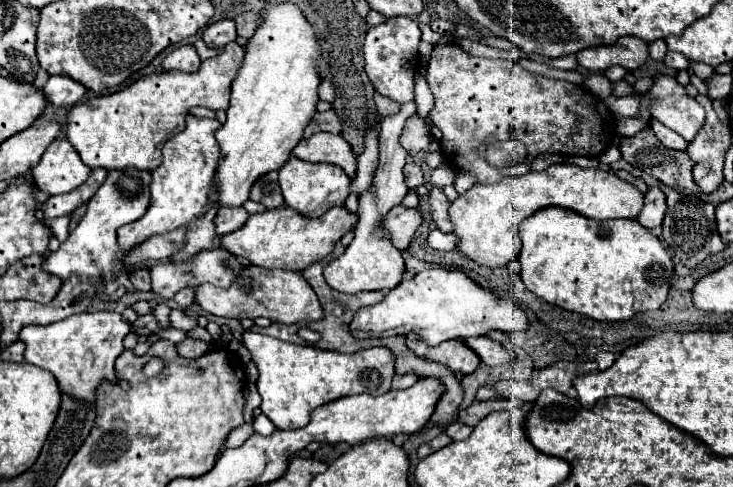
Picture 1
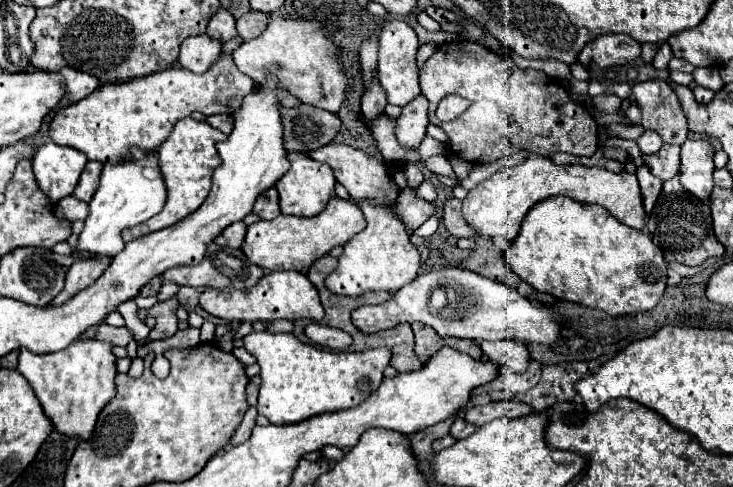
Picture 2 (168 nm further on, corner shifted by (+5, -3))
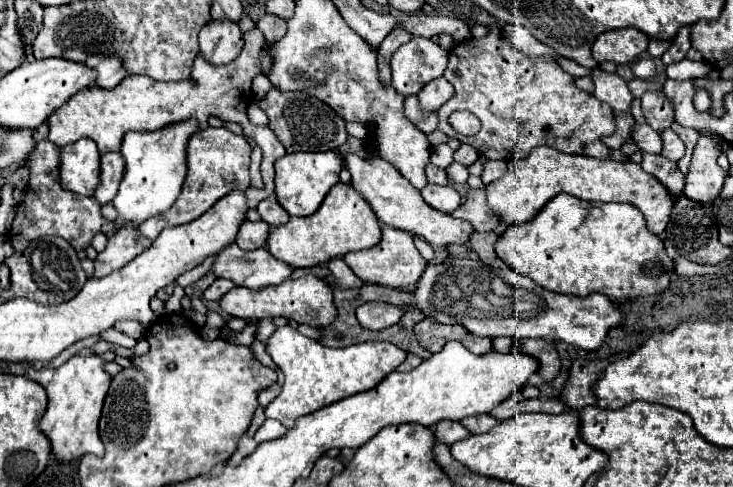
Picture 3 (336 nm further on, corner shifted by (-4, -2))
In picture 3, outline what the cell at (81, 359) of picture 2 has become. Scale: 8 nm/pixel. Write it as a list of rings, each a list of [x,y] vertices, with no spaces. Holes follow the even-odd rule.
[[[75,355],[59,369],[39,369],[39,371],[31,367],[27,369],[27,377],[43,385],[49,395],[49,407],[39,427],[51,443],[57,463],[79,461],[85,453],[93,453],[97,457],[103,455],[103,443],[97,433],[97,423],[111,381],[111,375],[103,371],[103,363],[105,361],[97,355],[87,355],[87,357]]]

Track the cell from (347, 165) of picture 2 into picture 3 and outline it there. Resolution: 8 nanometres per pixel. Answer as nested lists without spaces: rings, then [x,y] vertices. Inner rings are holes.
[[[347,155],[345,165],[351,171],[353,187],[367,199],[367,203],[373,207],[373,211],[377,213],[377,217],[383,225],[417,235],[431,245],[441,245],[441,247],[447,247],[451,243],[467,245],[467,241],[473,233],[473,225],[469,221],[453,219],[449,213],[441,213],[441,211],[429,207],[425,203],[425,199],[421,197],[421,193],[409,181],[405,181],[405,177],[401,173],[397,173],[397,169],[391,163],[387,163],[385,159],[381,159],[381,157],[361,159],[357,155]]]

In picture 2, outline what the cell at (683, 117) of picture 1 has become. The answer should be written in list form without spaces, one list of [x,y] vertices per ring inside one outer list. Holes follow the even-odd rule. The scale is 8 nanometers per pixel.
[[[646,80],[646,82],[636,84],[632,92],[642,112],[642,126],[658,132],[666,144],[682,146],[688,136],[688,118],[684,116],[684,110],[680,108],[680,98],[676,96],[674,88],[666,80]]]

